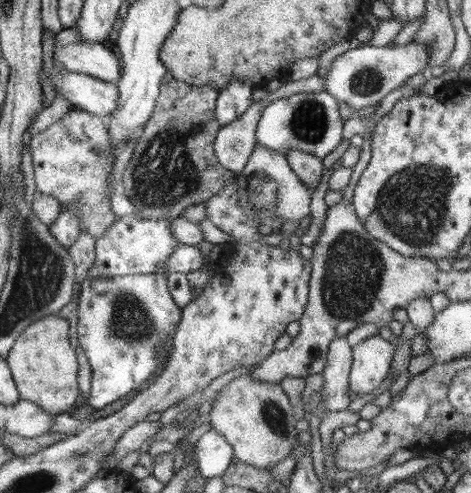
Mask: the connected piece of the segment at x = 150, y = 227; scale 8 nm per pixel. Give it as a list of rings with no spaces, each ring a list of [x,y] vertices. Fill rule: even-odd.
[[[134,215],[119,216],[105,232],[105,235],[102,235],[100,238],[95,240],[94,264],[89,268],[87,274],[90,277],[114,277],[136,274],[145,275],[158,272],[158,270],[165,270],[165,260],[180,244],[181,242],[178,242],[173,237],[173,232],[171,231],[171,220],[148,220]]]

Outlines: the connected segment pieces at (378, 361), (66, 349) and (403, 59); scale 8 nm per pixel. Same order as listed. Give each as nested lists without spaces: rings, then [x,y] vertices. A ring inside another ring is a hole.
[[[374,334],[370,338],[366,338],[364,342],[351,347],[352,350],[352,366],[349,374],[349,388],[352,397],[370,396],[374,390],[378,390],[382,386],[381,382],[388,376],[393,355],[395,354],[395,346],[384,340],[380,335]]]
[[[59,314],[43,316],[30,324],[18,336],[7,358],[15,386],[21,400],[40,406],[49,414],[69,411],[81,401],[78,385],[78,362],[75,348],[71,346],[69,323]]]
[[[414,41],[405,46],[360,45],[358,48],[347,50],[336,56],[323,77],[323,81],[326,92],[337,101],[359,110],[381,102],[389,92],[402,87],[408,78],[412,78],[418,72],[425,72],[427,66],[429,66],[427,48]]]

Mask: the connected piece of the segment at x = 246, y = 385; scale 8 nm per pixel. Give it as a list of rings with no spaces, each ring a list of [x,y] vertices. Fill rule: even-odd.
[[[242,374],[232,379],[227,386],[220,391],[220,396],[214,402],[214,408],[210,410],[207,419],[210,426],[219,432],[234,449],[234,457],[237,461],[254,466],[254,468],[267,470],[276,464],[284,462],[288,455],[296,454],[296,448],[300,446],[298,436],[302,433],[296,429],[298,418],[294,416],[292,404],[283,390],[282,383],[269,383],[256,380],[248,374]]]

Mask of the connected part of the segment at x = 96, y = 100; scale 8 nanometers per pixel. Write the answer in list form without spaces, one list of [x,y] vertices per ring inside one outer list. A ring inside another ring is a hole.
[[[56,66],[49,77],[57,95],[61,94],[73,108],[97,114],[104,119],[109,118],[116,108],[116,83],[104,82],[80,73],[59,71]]]

